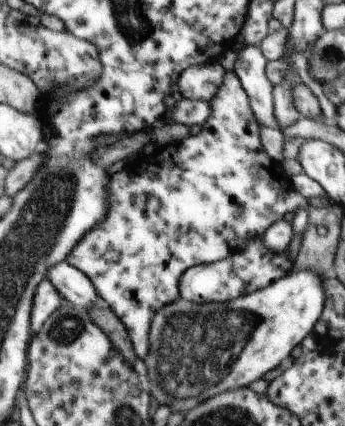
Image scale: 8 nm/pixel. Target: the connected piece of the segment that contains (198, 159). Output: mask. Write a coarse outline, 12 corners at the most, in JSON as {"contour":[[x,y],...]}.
{"contour":[[224,72],[66,257],[137,357],[185,269],[307,209]]}

